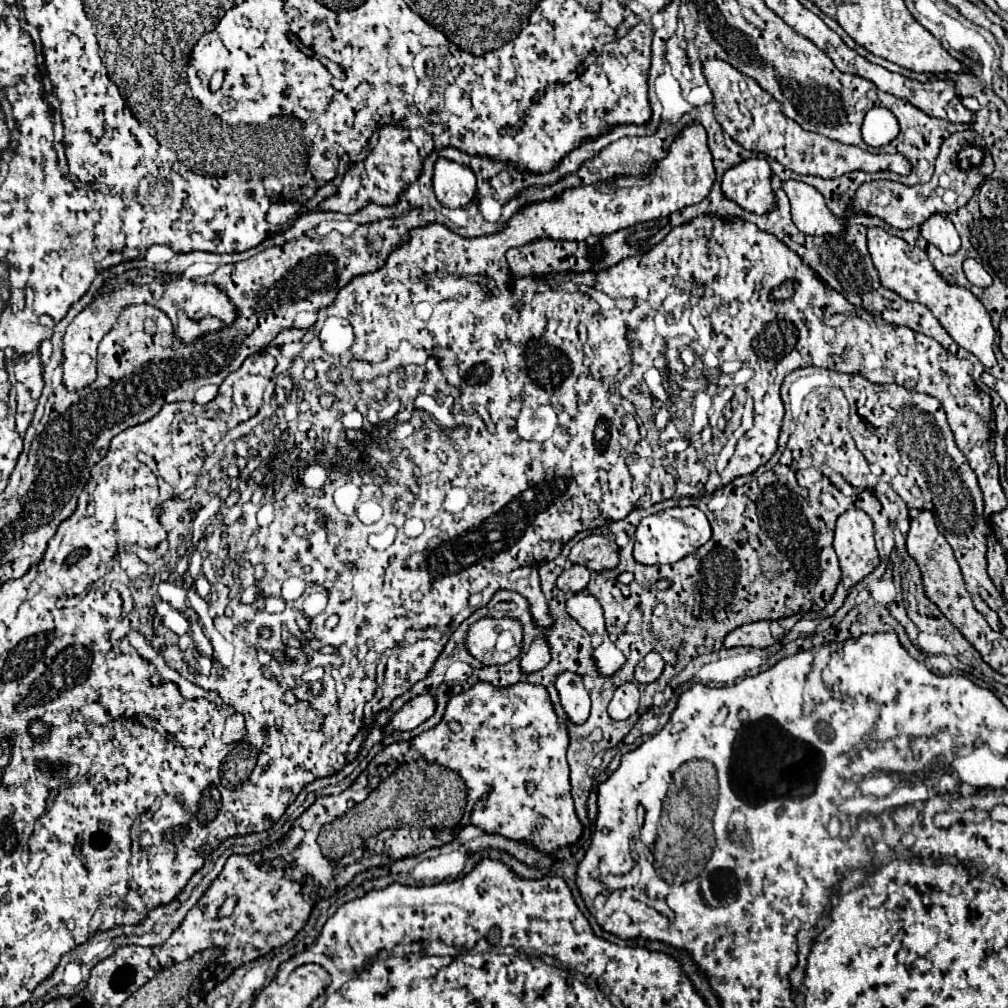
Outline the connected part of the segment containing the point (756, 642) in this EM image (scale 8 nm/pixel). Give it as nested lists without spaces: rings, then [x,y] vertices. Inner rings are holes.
[[[758,620],[758,622],[748,622],[746,626],[738,626],[732,630],[724,646],[734,648],[734,646],[752,646],[752,648],[768,648],[776,642],[778,638],[770,632],[770,622],[768,620]]]

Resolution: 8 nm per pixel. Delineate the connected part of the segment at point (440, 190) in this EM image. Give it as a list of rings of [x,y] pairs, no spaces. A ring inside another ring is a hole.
[[[438,158],[434,164],[432,186],[438,202],[444,208],[464,208],[476,194],[476,176],[464,164]]]

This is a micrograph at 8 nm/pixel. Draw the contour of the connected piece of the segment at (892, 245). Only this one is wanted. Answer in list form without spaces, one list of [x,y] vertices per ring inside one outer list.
[[[874,226],[867,231],[867,246],[872,256],[874,266],[878,268],[882,286],[894,290],[904,300],[914,300],[930,308],[930,312],[940,320],[940,324],[946,328],[946,332],[952,336],[952,340],[972,352],[986,368],[996,366],[996,358],[992,352],[996,330],[992,326],[990,314],[982,306],[982,302],[964,286],[948,284],[938,270],[934,270],[934,264],[930,262],[928,254],[920,248],[912,248],[902,238],[888,234],[886,230]]]

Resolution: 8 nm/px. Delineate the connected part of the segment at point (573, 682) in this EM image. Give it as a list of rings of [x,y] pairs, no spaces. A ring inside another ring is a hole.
[[[560,672],[560,674],[556,674],[554,686],[560,694],[560,704],[566,712],[566,716],[574,724],[586,722],[586,718],[590,716],[590,696],[584,690],[582,678],[572,672]]]

